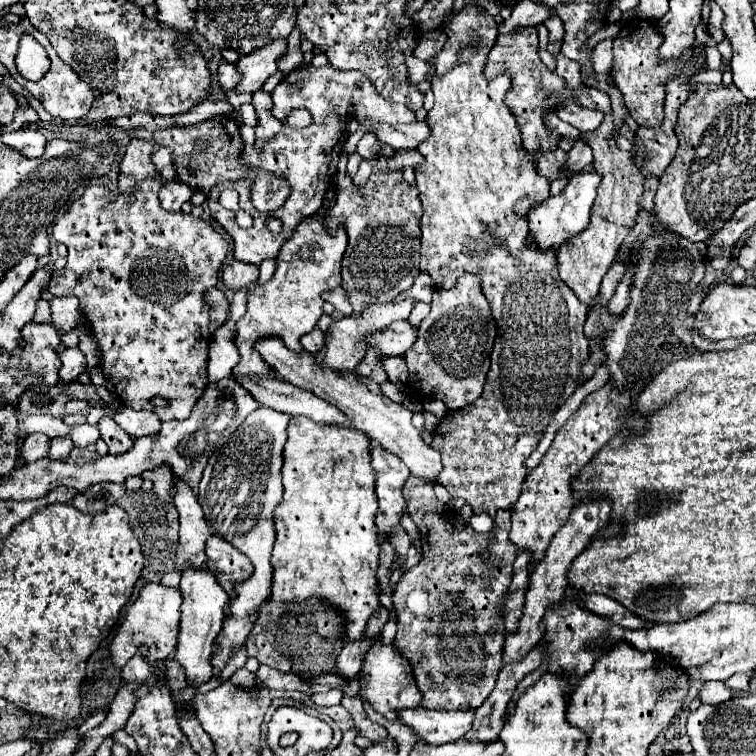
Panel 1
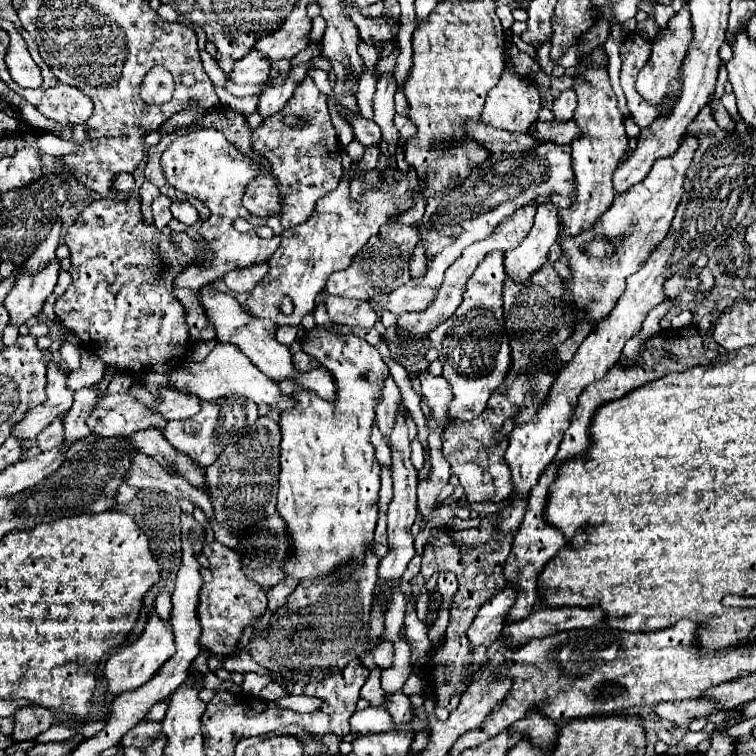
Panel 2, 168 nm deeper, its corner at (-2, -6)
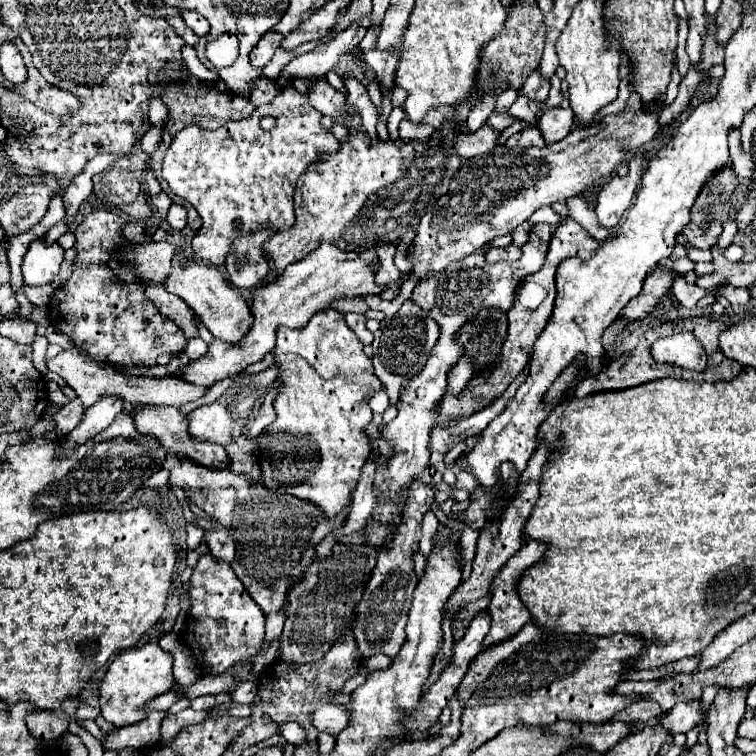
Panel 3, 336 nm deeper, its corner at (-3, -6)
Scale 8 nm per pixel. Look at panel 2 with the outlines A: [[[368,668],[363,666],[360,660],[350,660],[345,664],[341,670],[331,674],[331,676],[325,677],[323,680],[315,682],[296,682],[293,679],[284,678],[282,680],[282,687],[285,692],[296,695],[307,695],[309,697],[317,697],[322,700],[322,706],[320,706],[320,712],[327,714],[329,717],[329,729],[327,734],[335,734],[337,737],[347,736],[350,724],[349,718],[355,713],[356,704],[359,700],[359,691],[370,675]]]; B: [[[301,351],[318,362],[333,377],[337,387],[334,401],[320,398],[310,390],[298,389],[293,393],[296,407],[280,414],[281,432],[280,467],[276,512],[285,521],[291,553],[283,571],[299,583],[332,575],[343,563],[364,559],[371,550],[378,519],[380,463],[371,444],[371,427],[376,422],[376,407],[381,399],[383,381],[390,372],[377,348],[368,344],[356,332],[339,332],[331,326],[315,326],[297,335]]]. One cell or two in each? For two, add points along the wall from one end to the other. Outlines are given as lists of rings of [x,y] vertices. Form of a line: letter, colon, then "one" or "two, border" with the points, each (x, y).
A: one
B: one

